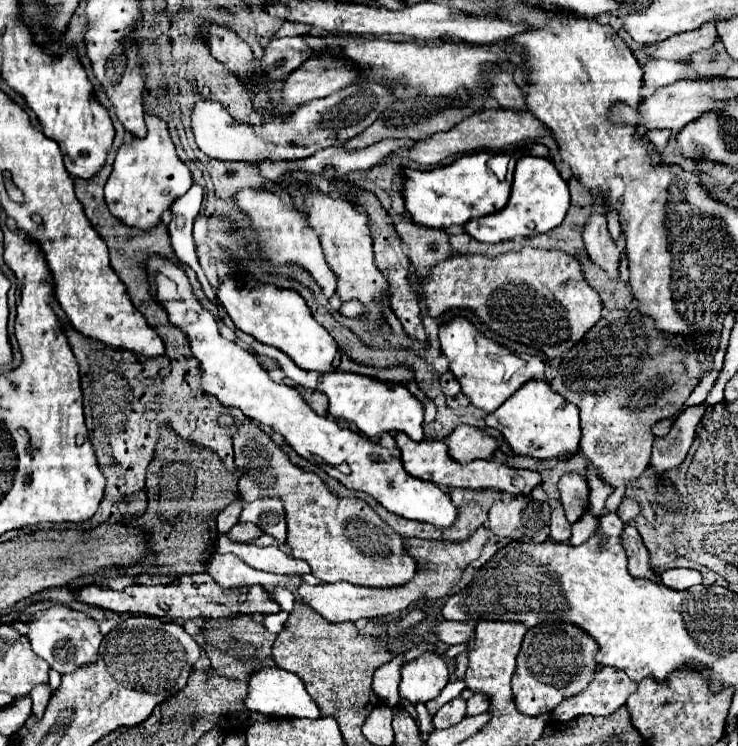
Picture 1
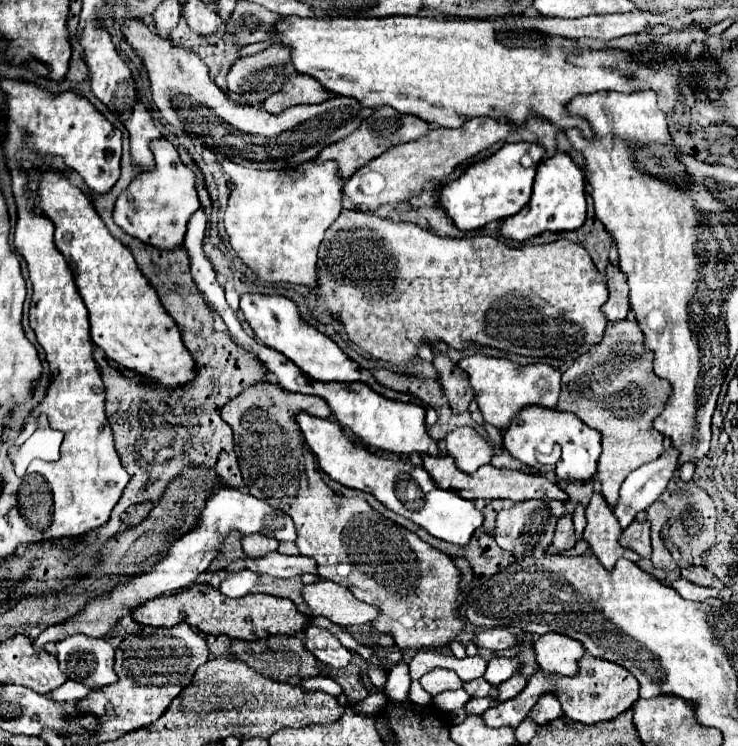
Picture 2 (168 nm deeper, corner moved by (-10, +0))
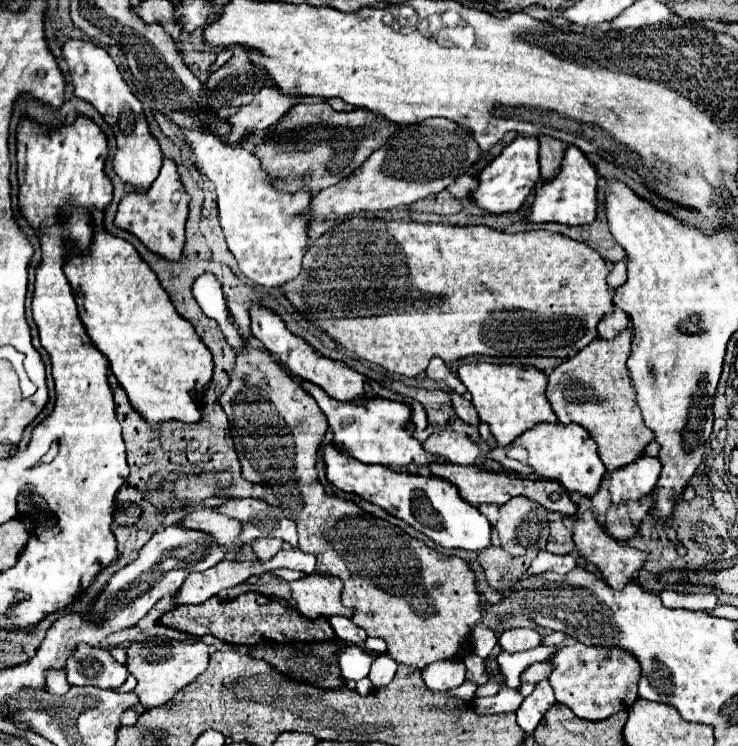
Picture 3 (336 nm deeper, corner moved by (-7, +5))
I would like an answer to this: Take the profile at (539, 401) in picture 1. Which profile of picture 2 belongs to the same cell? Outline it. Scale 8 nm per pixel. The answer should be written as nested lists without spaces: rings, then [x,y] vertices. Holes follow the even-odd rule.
[[[526,407],[522,413],[516,415],[514,423],[510,425],[508,431],[504,431],[504,449],[524,465],[536,471],[552,471],[558,479],[564,481],[592,481],[596,471],[598,471],[598,455],[602,451],[600,447],[600,435],[598,431],[590,429],[586,423],[582,423],[576,415],[570,413],[560,413],[560,411],[550,411],[544,407]],[[554,445],[562,447],[562,457],[560,463],[546,467],[540,465],[536,459],[536,453],[550,453]]]

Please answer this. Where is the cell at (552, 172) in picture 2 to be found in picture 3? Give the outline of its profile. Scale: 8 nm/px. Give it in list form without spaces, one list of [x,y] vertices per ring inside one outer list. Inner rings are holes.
[[[569,146],[563,154],[559,172],[551,180],[545,180],[535,190],[533,204],[527,214],[527,222],[531,222],[531,224],[533,222],[559,222],[559,224],[567,224],[567,226],[589,224],[595,220],[595,212],[597,212],[597,196],[595,194],[597,194],[595,166],[591,166],[591,162],[585,158],[585,154],[579,148]]]

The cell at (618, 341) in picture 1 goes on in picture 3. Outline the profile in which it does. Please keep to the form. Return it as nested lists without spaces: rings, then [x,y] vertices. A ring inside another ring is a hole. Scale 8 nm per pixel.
[[[621,330],[611,340],[595,338],[591,346],[585,346],[577,356],[557,366],[551,372],[547,386],[547,400],[551,402],[559,422],[581,424],[597,442],[601,462],[607,468],[607,476],[613,470],[619,470],[643,456],[645,448],[655,440],[655,434],[643,424],[641,410],[635,402],[633,380],[627,370],[631,342],[631,330]]]

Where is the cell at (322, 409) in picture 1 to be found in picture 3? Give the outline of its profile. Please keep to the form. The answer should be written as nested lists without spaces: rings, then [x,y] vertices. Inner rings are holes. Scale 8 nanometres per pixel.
[[[247,344],[247,348],[237,354],[231,382],[219,402],[231,424],[243,478],[261,484],[265,494],[263,500],[279,506],[287,518],[297,522],[299,550],[315,554],[315,572],[343,580],[343,604],[355,610],[351,620],[369,636],[383,638],[387,642],[387,654],[397,664],[403,662],[415,670],[421,670],[437,660],[461,658],[461,648],[469,646],[469,634],[483,616],[473,570],[465,560],[439,554],[423,540],[405,534],[399,526],[375,516],[369,518],[369,514],[365,514],[353,500],[331,498],[325,494],[323,484],[317,478],[315,462],[319,444],[329,424],[315,398],[293,382],[291,376],[269,358],[267,352]]]

